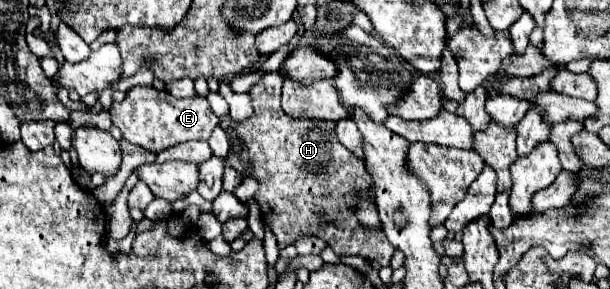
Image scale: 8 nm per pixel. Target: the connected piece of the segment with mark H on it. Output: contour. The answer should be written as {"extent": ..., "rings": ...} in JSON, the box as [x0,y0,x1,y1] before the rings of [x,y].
{"extent":[220,72,394,266],"rings":[[[268,72],[250,88],[252,108],[254,114],[242,122],[234,122],[228,114],[220,118],[220,126],[226,136],[236,132],[240,140],[240,150],[228,154],[228,164],[246,176],[246,164],[250,164],[250,176],[260,182],[256,190],[256,202],[260,206],[262,222],[274,232],[278,238],[278,246],[286,248],[294,244],[300,236],[316,236],[322,238],[336,254],[356,254],[362,258],[376,260],[380,266],[390,266],[394,246],[388,242],[380,228],[362,226],[352,212],[358,198],[374,198],[374,182],[366,170],[364,160],[354,156],[348,148],[344,148],[336,138],[336,122],[312,122],[312,120],[294,120],[280,108],[280,92],[282,92],[282,78],[278,72]]]}

